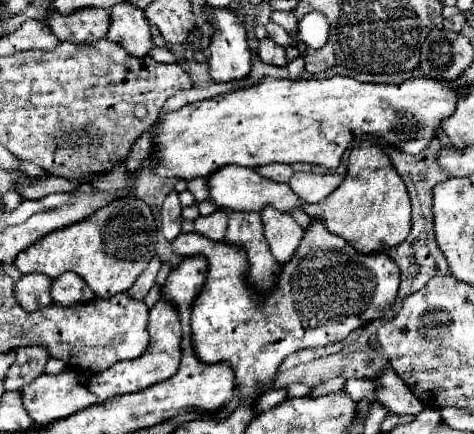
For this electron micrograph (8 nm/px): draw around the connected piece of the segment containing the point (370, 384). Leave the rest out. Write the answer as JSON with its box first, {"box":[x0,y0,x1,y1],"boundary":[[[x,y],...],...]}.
{"box":[345,377,379,403],"boundary":[[[371,377],[371,379],[347,379],[345,383],[345,391],[349,393],[351,399],[355,401],[361,401],[361,399],[367,399],[371,403],[375,403],[375,391],[379,389],[379,381],[377,377]]]}

